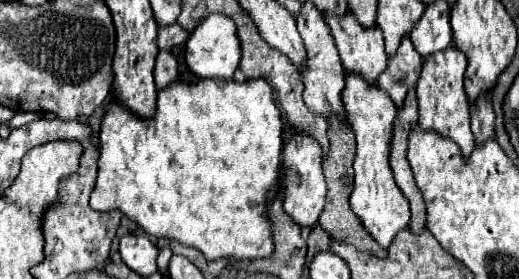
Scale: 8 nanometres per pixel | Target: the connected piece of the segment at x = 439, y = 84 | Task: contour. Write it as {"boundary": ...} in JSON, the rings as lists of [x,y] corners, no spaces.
{"boundary":[[[447,47],[423,59],[423,71],[417,83],[417,99],[419,99],[419,125],[423,129],[437,131],[447,139],[453,139],[461,151],[471,155],[475,147],[475,137],[469,127],[469,99],[463,89],[463,75],[465,75],[465,55],[457,47]]]}

